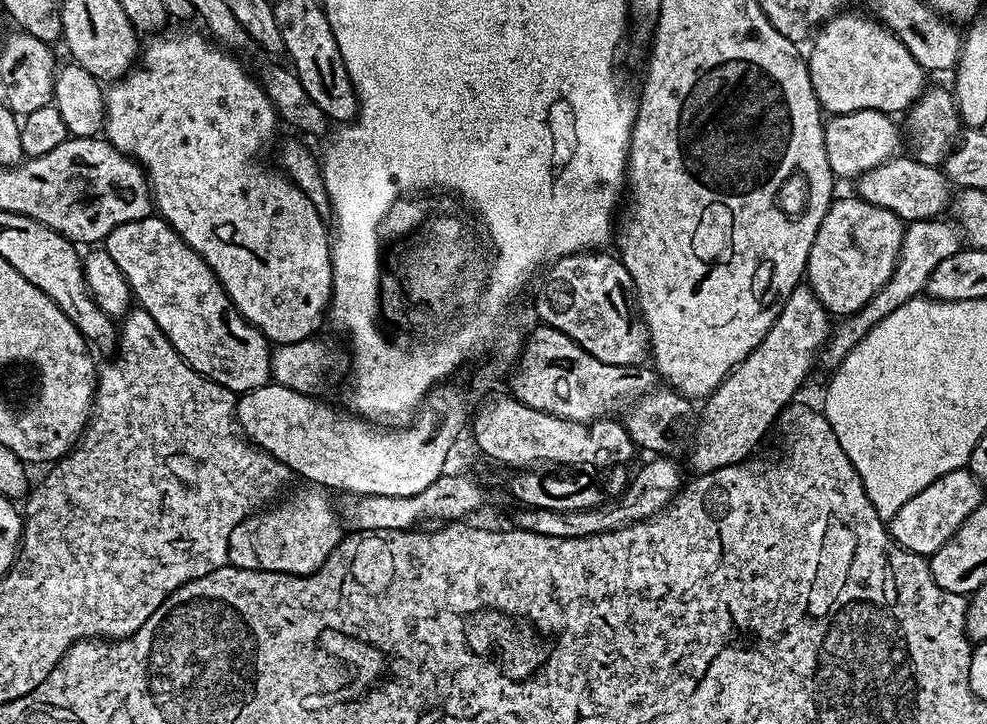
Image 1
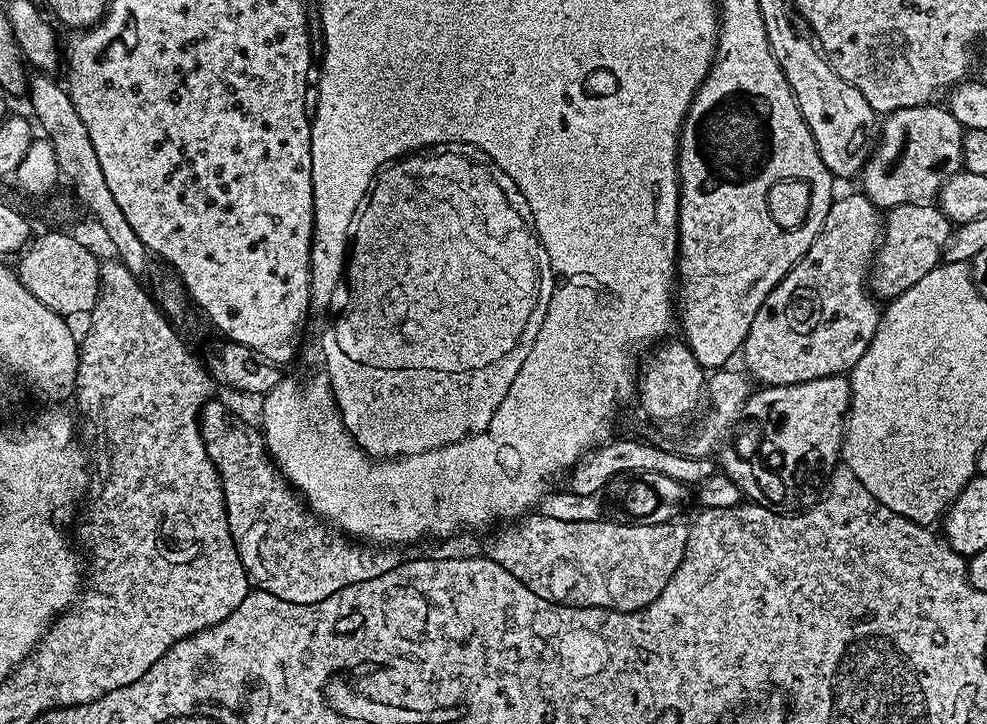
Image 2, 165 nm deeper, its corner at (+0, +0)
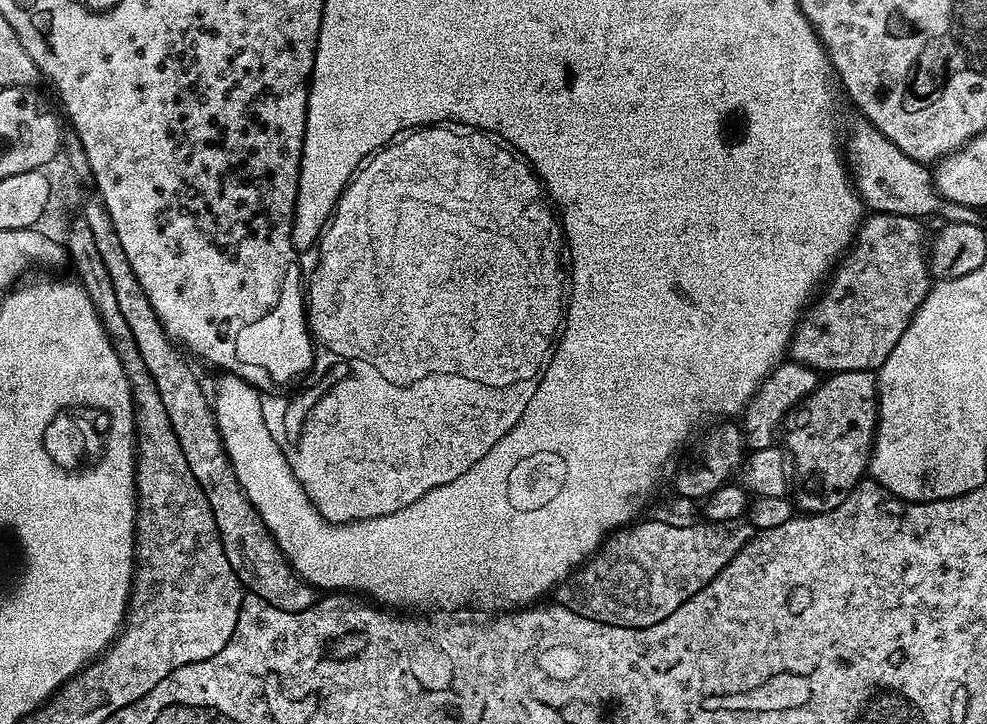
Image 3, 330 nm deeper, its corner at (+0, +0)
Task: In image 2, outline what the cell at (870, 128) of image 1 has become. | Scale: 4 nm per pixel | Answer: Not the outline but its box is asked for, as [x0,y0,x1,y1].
[862,102,966,210]

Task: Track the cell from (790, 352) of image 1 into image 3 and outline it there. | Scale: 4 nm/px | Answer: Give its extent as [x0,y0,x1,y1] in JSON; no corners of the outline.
[790,211,934,374]

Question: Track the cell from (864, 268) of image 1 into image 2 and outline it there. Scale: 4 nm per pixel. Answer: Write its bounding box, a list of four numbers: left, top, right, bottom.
[870,203,953,302]

